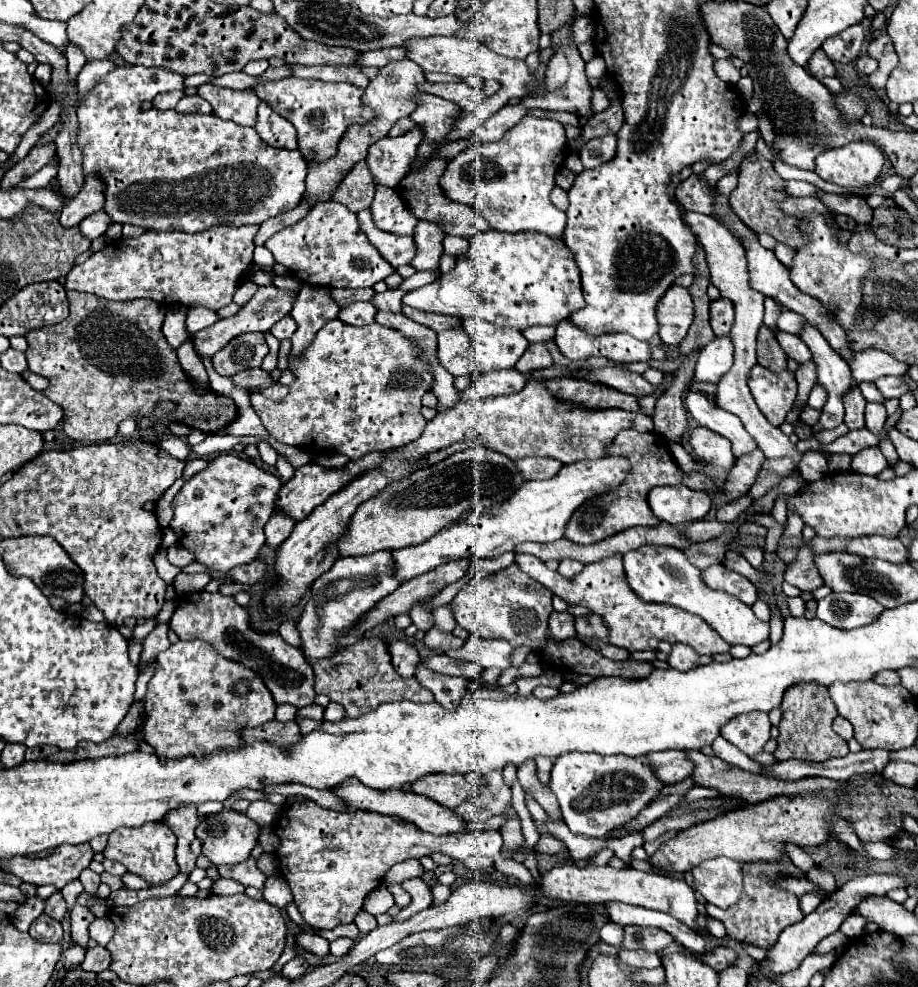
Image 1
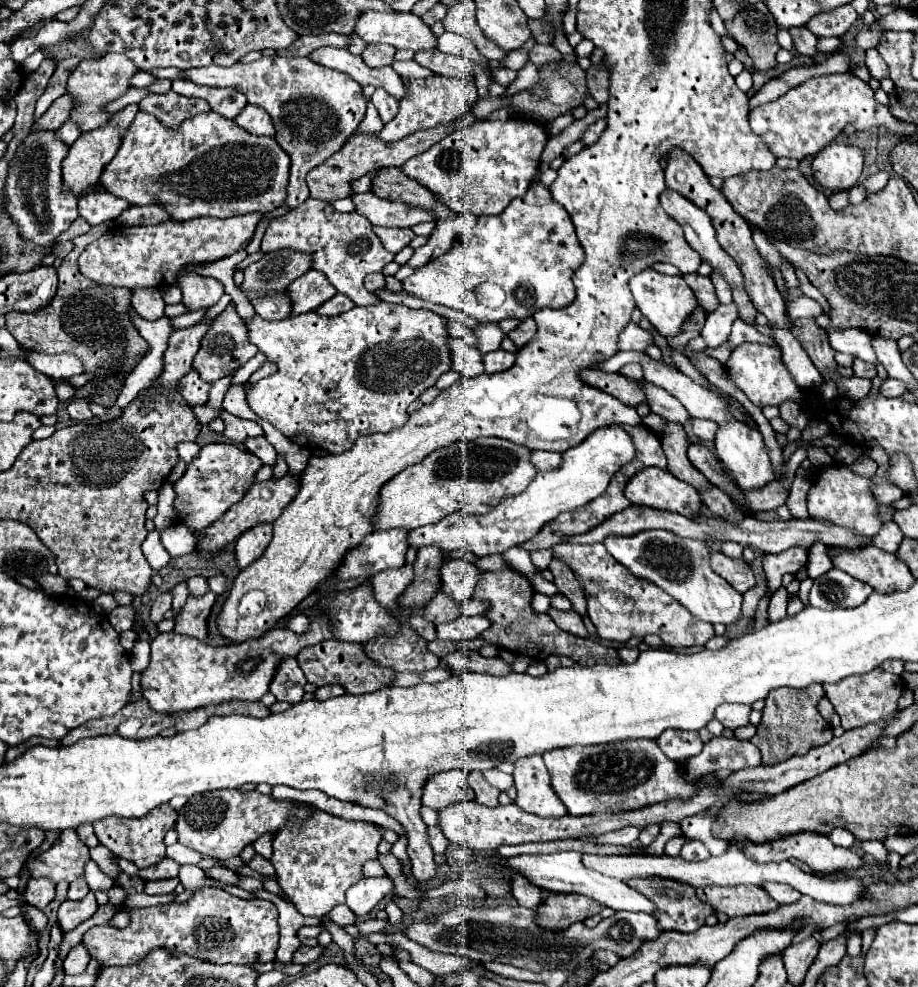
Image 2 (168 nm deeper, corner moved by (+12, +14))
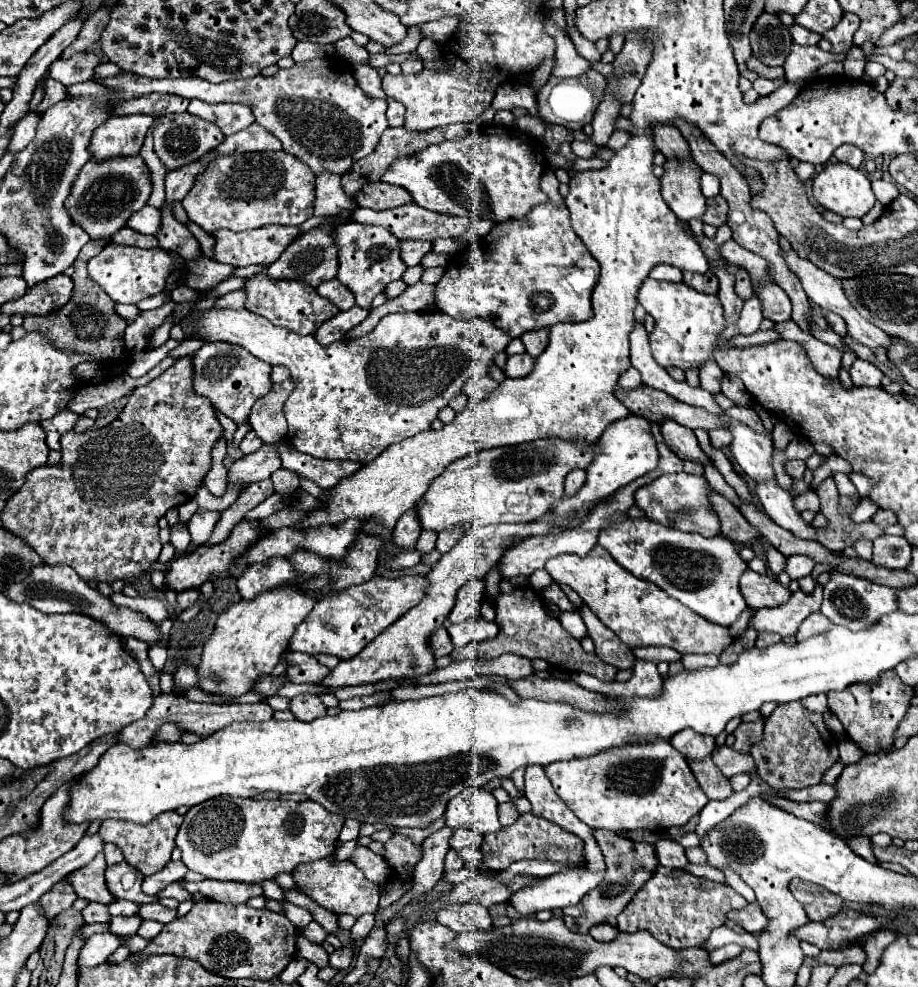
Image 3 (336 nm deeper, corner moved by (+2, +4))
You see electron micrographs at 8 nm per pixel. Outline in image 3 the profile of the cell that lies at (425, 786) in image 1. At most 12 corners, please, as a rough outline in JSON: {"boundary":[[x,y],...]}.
{"boundary":[[482,787],[452,797],[448,827],[480,835],[502,827],[496,799]]}

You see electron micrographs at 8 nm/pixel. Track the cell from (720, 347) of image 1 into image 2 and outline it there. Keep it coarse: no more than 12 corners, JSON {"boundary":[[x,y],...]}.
{"boundary":[[734,303],[718,305],[700,333],[708,347],[730,337],[738,319]]}

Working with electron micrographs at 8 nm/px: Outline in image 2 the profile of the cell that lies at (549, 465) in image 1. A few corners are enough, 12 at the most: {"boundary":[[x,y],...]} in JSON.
{"boundary":[[534,451],[532,463],[540,471],[558,469],[562,453]]}

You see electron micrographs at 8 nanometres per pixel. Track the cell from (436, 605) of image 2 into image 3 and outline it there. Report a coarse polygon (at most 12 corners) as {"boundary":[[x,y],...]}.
{"boundary":[[470,579],[460,587],[448,623],[464,623],[476,617],[482,579]]}

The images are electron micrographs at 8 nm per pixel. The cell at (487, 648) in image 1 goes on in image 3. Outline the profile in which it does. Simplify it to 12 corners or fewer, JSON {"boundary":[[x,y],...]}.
{"boundary":[[482,617],[446,625],[454,647],[494,639],[498,625]]}

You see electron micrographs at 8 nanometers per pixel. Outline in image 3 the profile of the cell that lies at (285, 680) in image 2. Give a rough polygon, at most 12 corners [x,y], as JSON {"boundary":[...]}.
{"boundary":[[296,695],[290,711],[300,721],[326,715],[318,695]]}

